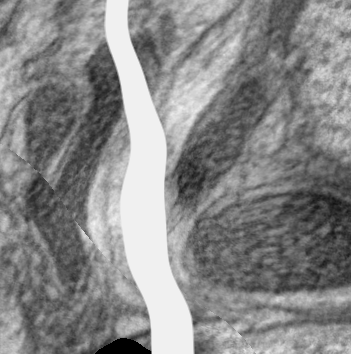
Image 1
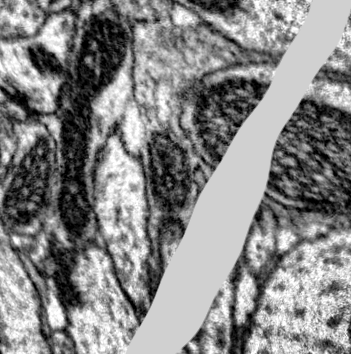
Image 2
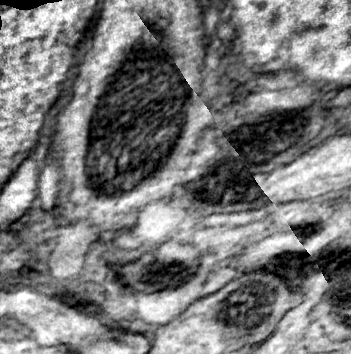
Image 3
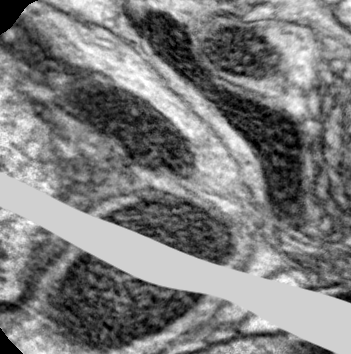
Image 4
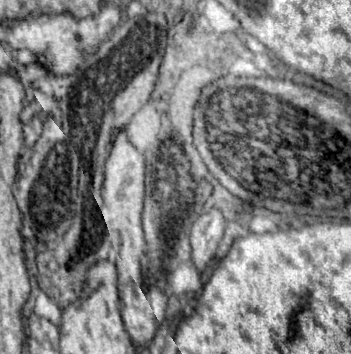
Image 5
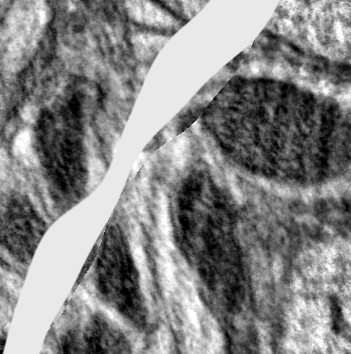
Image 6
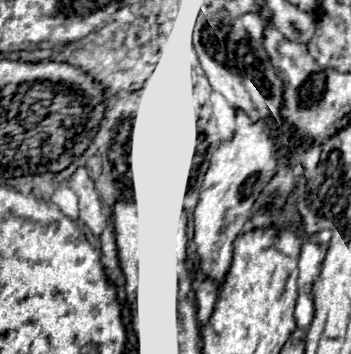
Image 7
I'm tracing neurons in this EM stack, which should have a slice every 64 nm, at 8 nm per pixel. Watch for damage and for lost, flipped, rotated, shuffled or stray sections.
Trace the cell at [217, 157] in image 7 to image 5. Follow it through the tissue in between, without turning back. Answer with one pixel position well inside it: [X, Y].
[121, 239]

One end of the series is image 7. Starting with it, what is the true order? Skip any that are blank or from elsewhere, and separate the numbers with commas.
7, 2, 5, 1, 4, 6, 3

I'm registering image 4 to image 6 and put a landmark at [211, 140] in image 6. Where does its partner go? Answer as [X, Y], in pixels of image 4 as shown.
[198, 199]

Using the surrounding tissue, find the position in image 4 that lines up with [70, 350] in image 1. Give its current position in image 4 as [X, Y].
[343, 276]

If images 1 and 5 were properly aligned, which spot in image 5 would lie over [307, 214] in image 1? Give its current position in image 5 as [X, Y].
[272, 178]

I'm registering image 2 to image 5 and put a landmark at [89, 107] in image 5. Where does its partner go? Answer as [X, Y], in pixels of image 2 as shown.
[78, 132]

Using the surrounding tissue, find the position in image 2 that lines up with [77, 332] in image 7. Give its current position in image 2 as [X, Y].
[276, 353]

